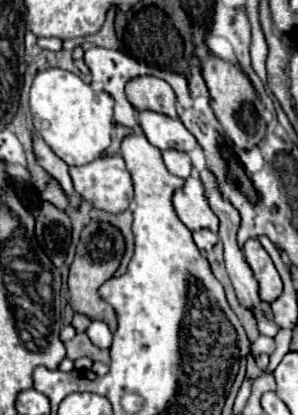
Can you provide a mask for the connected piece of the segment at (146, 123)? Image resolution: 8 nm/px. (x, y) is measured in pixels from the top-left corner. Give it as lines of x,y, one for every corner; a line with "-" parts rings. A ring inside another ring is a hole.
142,110
138,112
138,122
148,142
158,150
174,148
180,152
190,152
194,148
200,148
196,138
186,130
186,126
178,118
170,118
152,110

